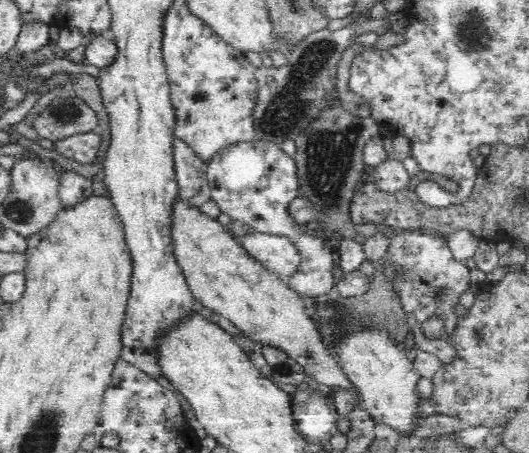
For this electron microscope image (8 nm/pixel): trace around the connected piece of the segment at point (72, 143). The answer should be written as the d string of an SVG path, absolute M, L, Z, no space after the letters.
M96 131L74 134L70 138L54 141L54 148L58 154L79 163L96 164L96 160L100 160L102 134Z

